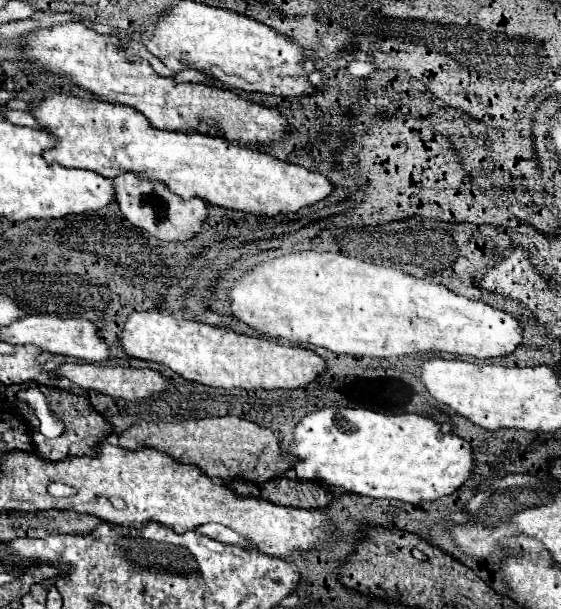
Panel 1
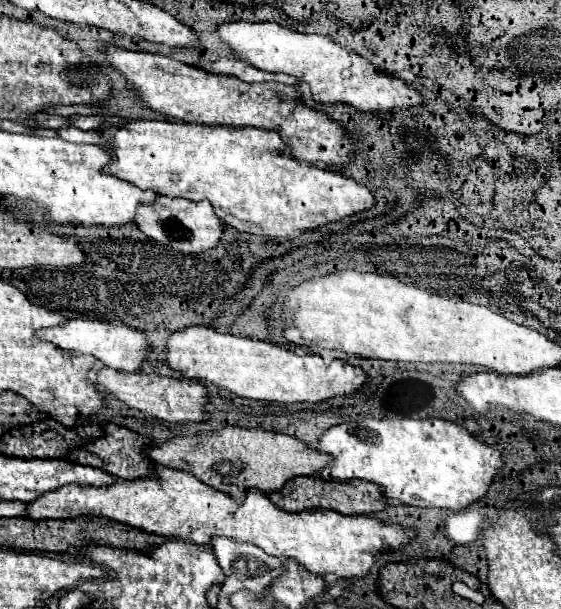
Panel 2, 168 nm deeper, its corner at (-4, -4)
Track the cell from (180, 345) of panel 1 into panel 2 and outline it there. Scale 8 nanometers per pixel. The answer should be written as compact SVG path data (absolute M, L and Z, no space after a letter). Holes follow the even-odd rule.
M192 326L170 334L166 342L166 362L190 380L212 382L238 396L266 402L324 402L336 396L350 396L368 382L362 368L342 360L322 360L316 354L298 356L282 346L252 340L246 336L220 334L214 328Z

